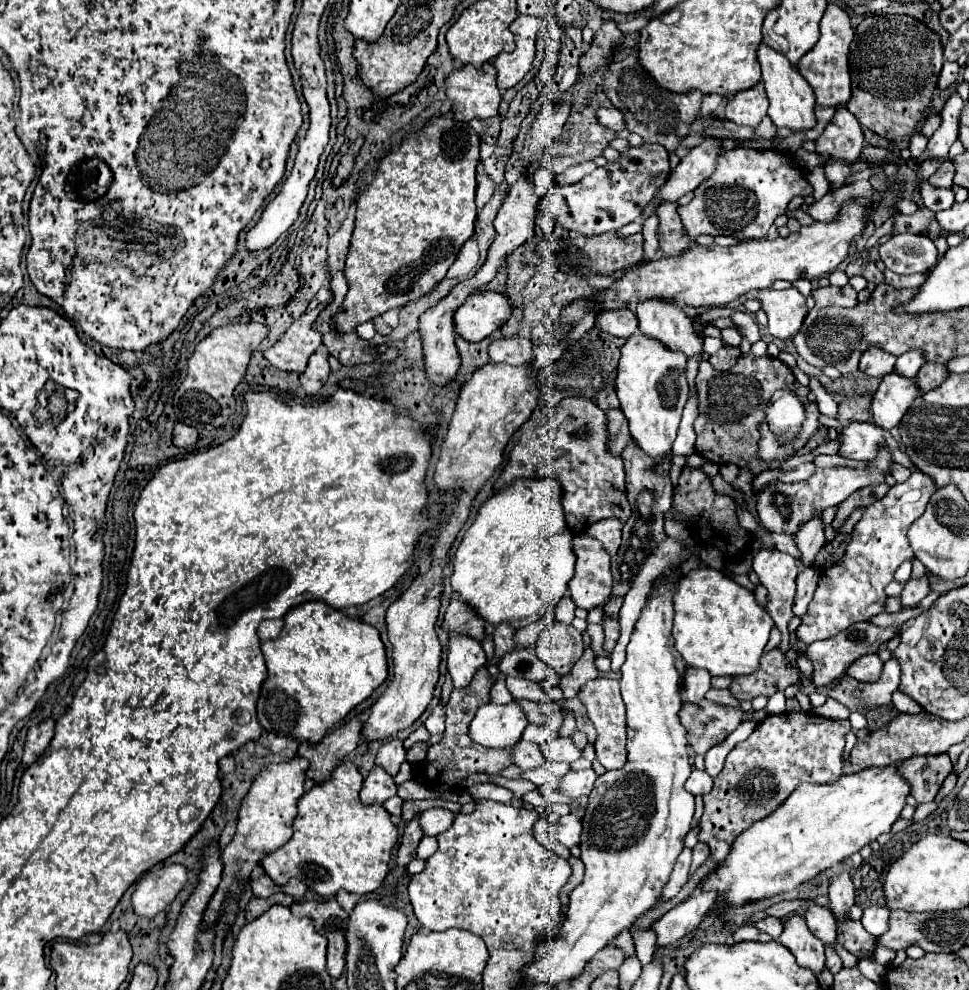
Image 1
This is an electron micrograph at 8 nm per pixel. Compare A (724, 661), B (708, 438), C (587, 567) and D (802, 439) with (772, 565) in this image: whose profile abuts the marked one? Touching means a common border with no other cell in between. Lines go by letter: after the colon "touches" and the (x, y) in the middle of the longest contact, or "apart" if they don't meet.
A: touches (770, 617)
B: apart
C: apart
D: apart

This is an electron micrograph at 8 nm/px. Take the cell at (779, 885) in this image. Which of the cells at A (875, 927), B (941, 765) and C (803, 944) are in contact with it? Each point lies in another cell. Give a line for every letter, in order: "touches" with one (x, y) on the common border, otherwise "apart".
A: apart
B: touches (903, 778)
C: apart

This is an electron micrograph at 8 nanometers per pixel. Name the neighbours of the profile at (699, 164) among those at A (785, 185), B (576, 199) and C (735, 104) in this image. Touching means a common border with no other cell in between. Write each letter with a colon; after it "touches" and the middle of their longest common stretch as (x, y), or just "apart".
A: touches (713, 172)
B: touches (665, 182)
C: apart

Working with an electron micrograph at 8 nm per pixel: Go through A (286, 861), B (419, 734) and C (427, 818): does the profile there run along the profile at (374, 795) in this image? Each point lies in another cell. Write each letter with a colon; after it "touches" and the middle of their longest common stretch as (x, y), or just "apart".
A: touches (361, 800)
B: apart
C: apart

